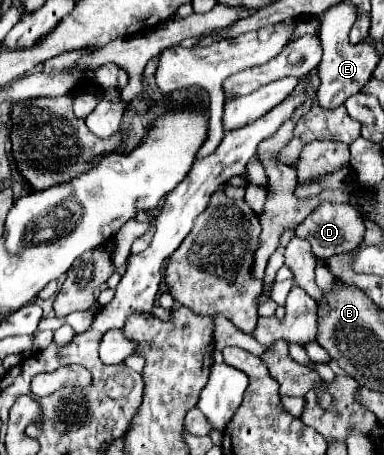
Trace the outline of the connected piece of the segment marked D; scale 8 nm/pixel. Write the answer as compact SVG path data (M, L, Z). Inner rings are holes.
M323 202L321 206L317 206L317 210L313 210L313 214L309 214L309 218L305 218L305 222L301 222L295 228L295 236L307 240L311 244L311 252L321 260L357 248L363 240L363 234L365 226L361 214L351 204L333 204L333 202Z

